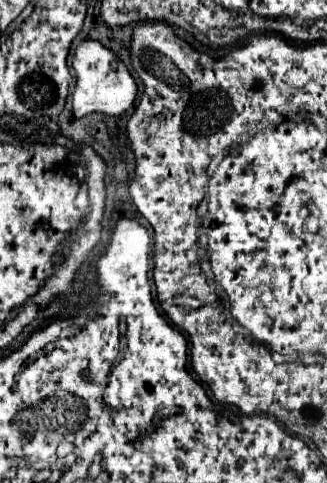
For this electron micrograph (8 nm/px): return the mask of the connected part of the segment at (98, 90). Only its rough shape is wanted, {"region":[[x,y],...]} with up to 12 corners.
{"region":[[100,41],[72,57],[73,116],[122,115],[136,81]]}

